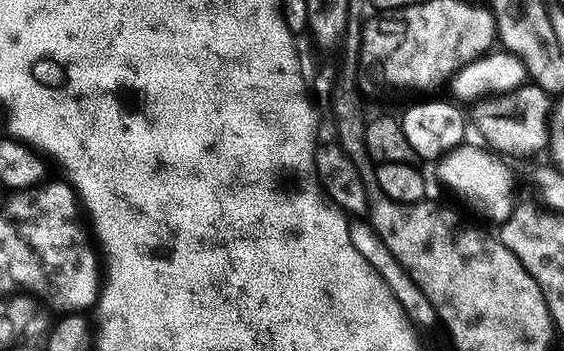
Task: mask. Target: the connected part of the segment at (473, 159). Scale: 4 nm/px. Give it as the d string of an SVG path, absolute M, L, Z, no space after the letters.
M464 144L453 148L436 165L440 180L455 194L463 198L473 209L487 219L502 224L508 220L516 205L515 180L502 157L484 147Z

